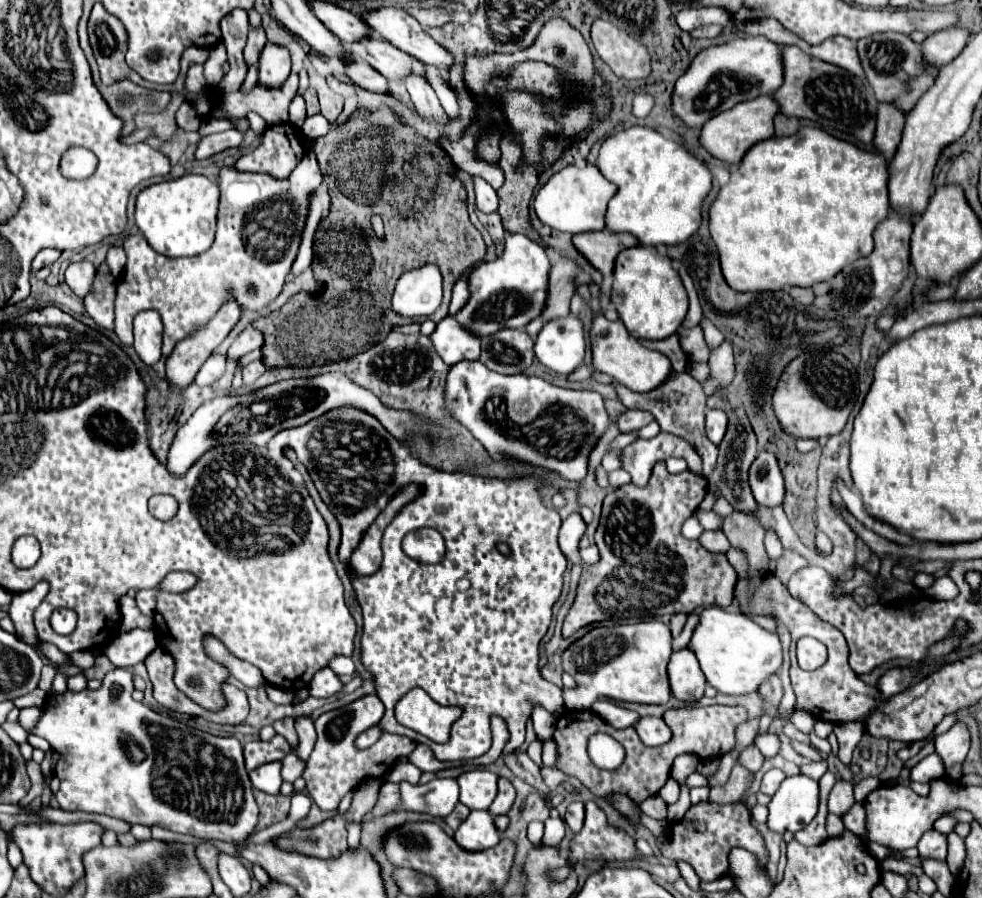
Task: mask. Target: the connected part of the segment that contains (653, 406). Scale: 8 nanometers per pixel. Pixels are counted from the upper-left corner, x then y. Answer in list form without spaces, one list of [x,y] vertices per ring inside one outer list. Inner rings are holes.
[[[686,371],[684,373],[672,373],[664,383],[660,383],[656,389],[652,389],[648,393],[636,393],[636,391],[620,385],[620,383],[612,383],[612,385],[618,393],[618,399],[622,401],[622,405],[626,409],[646,409],[646,411],[650,411],[656,417],[662,431],[686,439],[696,449],[696,453],[704,461],[704,477],[708,477],[708,473],[712,473],[712,469],[716,467],[718,447],[712,441],[708,441],[708,437],[704,435],[706,395],[702,391],[702,385],[692,375],[688,375]]]

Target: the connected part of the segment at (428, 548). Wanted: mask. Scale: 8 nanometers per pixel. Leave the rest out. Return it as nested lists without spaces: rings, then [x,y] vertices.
[[[418,529],[402,539],[402,549],[418,563],[440,563],[444,557],[444,539],[436,529]]]

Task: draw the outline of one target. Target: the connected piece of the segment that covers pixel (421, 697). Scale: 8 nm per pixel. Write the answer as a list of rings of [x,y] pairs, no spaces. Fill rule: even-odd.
[[[412,689],[396,703],[398,723],[426,735],[436,743],[446,743],[450,739],[450,729],[454,721],[462,715],[459,707],[444,707],[432,701],[426,691]]]

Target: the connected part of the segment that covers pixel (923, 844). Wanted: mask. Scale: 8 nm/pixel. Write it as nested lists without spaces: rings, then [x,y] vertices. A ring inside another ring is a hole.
[[[934,829],[926,831],[918,843],[918,851],[920,851],[922,859],[944,861],[946,859],[946,835],[942,835]]]

